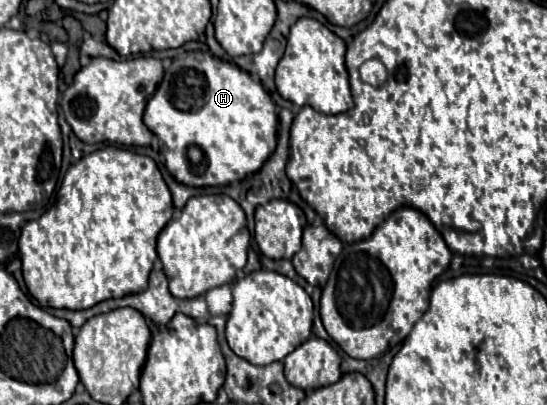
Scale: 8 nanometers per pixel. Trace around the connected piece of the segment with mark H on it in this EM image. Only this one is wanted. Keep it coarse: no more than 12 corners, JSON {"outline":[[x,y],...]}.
{"outline":[[172,61],[142,121],[190,187],[256,173],[278,115],[250,73]]}

